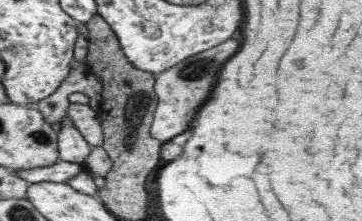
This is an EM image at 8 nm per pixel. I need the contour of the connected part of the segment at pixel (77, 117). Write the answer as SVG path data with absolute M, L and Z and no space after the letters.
M70 103L66 117L73 121L75 128L79 129L91 148L95 148L95 146L101 148L103 146L104 134L97 111L94 111L88 104Z

